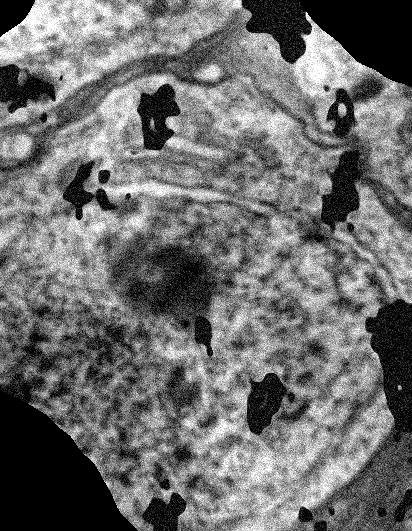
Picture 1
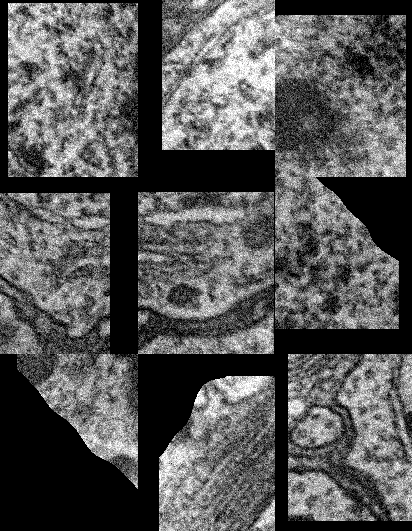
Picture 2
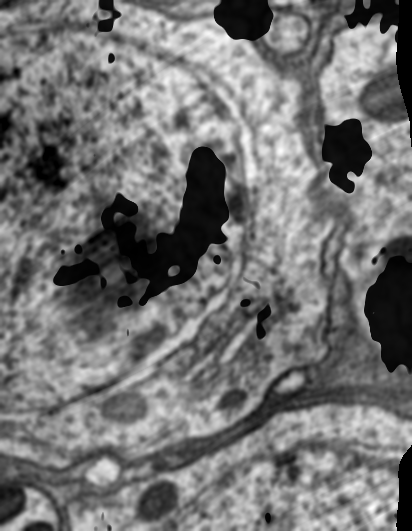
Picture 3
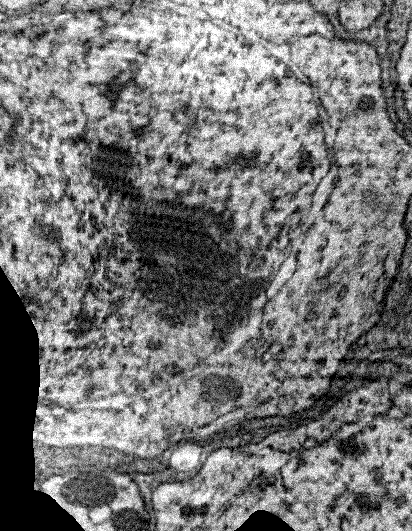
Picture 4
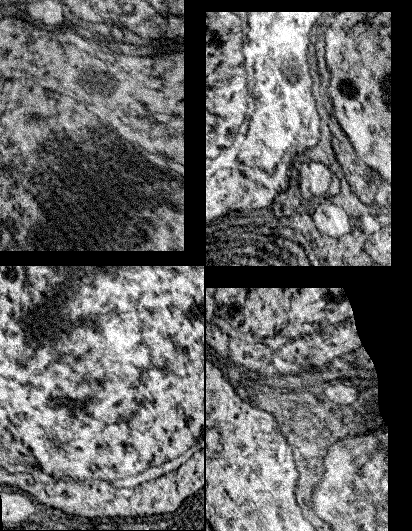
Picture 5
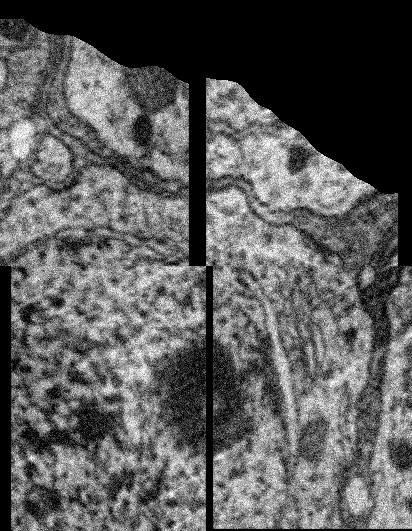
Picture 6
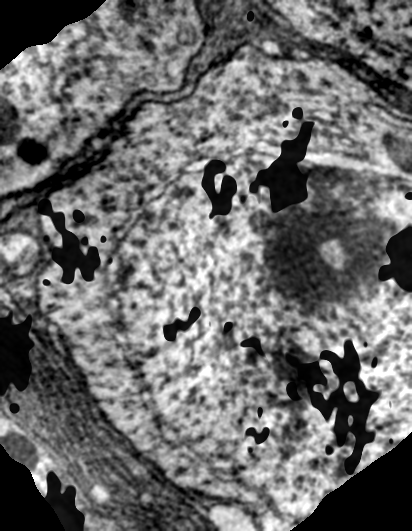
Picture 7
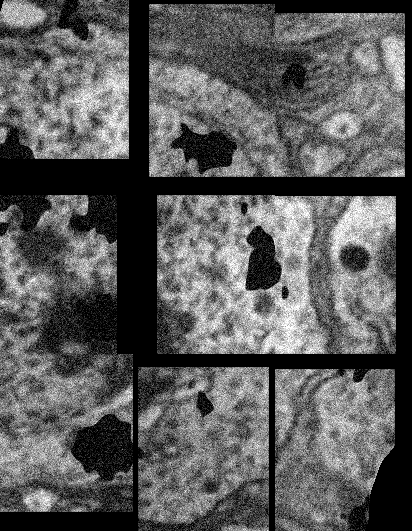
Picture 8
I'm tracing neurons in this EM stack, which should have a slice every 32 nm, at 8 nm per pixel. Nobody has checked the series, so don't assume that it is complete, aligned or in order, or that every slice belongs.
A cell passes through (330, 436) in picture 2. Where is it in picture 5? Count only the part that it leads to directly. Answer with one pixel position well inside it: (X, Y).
(312, 180)

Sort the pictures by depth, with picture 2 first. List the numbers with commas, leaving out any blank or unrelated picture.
2, 3, 1, 6, 7, 8, 4, 5

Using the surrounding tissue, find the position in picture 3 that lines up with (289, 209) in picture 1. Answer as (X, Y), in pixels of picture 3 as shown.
(248, 243)

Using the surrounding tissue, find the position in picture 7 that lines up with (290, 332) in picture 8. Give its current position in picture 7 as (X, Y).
(151, 145)

